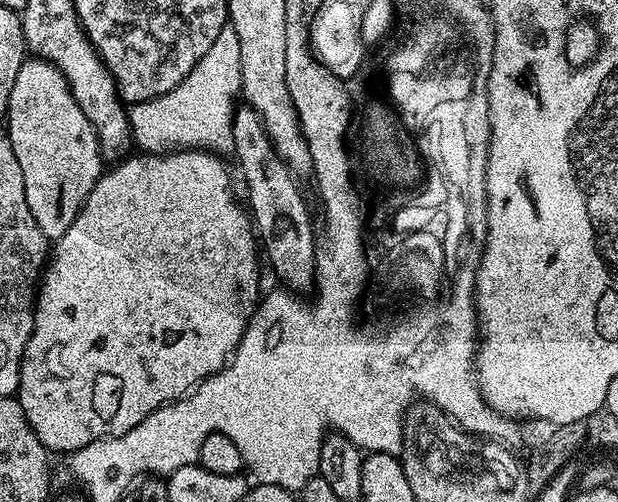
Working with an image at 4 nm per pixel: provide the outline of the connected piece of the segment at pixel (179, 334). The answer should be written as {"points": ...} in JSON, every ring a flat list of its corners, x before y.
{"points":[[205,150,176,151,164,155,129,155,113,163,109,167,112,169,109,172,107,169,101,175,74,218,70,230,66,230,66,234,55,241,38,285,34,326,20,363,18,389,18,399,26,422,31,426,38,442,42,442,49,453,71,454,82,446,90,446,90,442,95,440,105,440,108,436,125,436,130,430,134,430,134,426,138,426,138,422,142,422,142,418,162,405,188,395,207,376,213,376,231,361,261,299,262,287,260,288,260,260,256,257,258,237,254,224,245,205,236,201,236,196,232,193,232,176,220,160,223,159,217,153]]}

